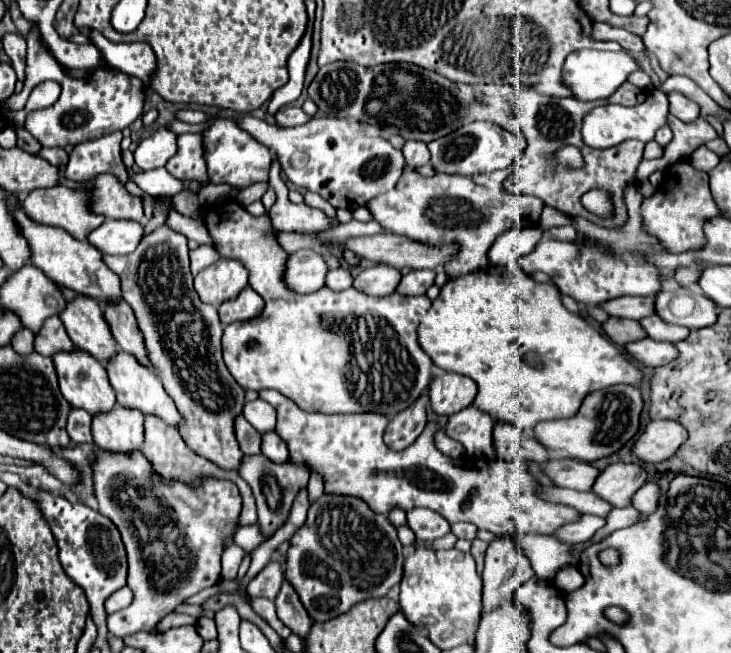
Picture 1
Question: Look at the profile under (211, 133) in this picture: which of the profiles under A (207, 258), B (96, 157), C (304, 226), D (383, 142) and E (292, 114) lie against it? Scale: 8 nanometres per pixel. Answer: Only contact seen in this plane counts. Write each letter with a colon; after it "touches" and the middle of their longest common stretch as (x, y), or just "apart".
A: apart
B: apart
C: touches (270, 168)
D: touches (253, 137)
E: apart

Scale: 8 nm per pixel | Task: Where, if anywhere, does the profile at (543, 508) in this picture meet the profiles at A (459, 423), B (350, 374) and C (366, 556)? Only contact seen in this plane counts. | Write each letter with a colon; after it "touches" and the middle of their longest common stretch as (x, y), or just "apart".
A: touches (480, 458)
B: touches (321, 411)
C: touches (359, 500)

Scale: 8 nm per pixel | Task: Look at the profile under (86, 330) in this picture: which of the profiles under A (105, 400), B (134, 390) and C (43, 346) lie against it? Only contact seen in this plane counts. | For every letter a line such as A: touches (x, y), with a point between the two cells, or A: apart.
A: touches (90, 355)
B: touches (113, 357)
C: touches (66, 332)

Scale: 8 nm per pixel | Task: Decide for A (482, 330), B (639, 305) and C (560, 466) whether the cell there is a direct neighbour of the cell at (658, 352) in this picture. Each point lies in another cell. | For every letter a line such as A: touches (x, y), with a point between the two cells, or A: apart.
A: touches (631, 358)
B: apart
C: apart

